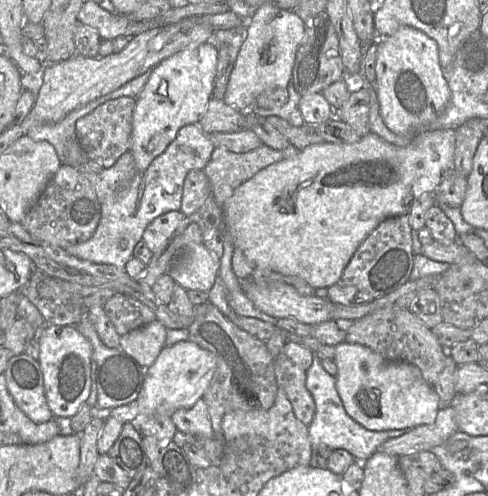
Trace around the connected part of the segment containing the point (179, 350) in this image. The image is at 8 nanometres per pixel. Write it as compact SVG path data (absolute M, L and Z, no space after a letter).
M191 340L180 341L172 346L164 346L156 361L148 368L144 384L138 398L127 405L113 409L98 410L92 408L92 418L102 418L105 421L109 416L115 417L122 422L132 422L139 414L170 416L178 409L188 409L203 398L216 370L216 357L208 350L201 348Z

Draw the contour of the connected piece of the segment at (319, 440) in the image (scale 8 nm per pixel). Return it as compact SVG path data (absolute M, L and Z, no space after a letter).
M313 353L313 362L306 375L306 387L311 393L316 405L315 416L313 421L308 425L308 434L312 444L310 466L318 468L316 455L321 445L325 445L332 450L344 449L353 455L356 461L365 462L377 451L382 443L391 438L402 436L409 430L367 430L347 414L336 390L335 383L336 376L330 375L321 365L321 360Z

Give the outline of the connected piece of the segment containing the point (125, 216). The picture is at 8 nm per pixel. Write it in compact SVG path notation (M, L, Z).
M199 124L181 127L176 138L144 171L137 170L130 150L122 154L109 168L99 173L83 166L77 169L92 183L101 205L101 218L93 236L81 243L70 245L66 251L82 260L110 264L124 269L133 256L136 244L142 239L146 227L158 216L181 209L184 181L189 171L203 170L215 146Z

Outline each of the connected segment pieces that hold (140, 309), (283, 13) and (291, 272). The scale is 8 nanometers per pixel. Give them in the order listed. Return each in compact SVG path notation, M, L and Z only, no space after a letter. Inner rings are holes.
M125 294L113 295L103 308L120 336L156 320L148 306Z
M265 3L257 7L245 24L247 35L238 52L224 95L224 102L243 113L255 105L256 98L274 88L287 88L295 56L306 31L306 23L292 10Z
M455 129L419 131L407 146L394 145L379 135L369 132L354 143L321 142L307 146L293 158L273 163L243 182L225 201L224 225L233 237L235 248L240 248L255 267L270 269L287 276L297 276L315 289L327 289L341 278L351 257L367 236L385 219L409 214L412 203L425 192L434 192L447 172L454 169Z

